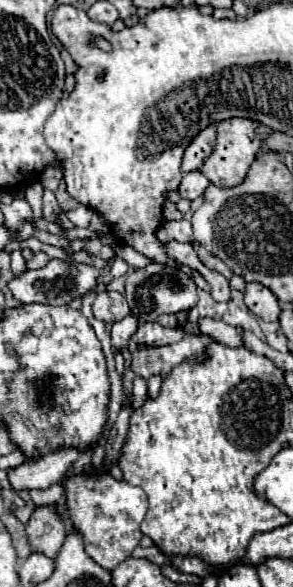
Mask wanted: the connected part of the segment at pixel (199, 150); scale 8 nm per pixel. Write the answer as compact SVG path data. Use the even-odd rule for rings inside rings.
M209 125L205 127L205 131L201 131L191 143L189 147L185 149L183 153L183 161L181 161L181 171L183 173L189 173L189 171L195 171L203 165L203 161L211 155L213 147L215 147L215 125Z

